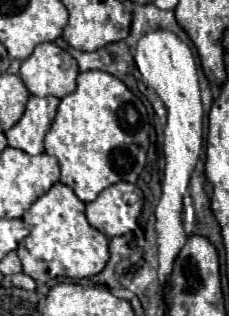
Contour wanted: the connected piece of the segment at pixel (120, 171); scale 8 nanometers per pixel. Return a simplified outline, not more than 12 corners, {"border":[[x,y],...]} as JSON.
{"border":[[78,73],[44,147],[88,203],[146,165],[144,103]]}

